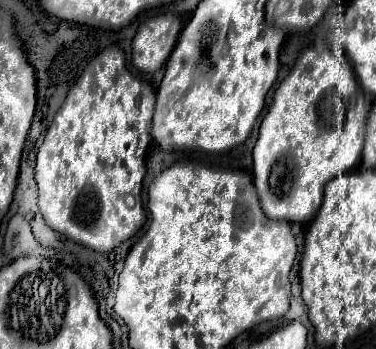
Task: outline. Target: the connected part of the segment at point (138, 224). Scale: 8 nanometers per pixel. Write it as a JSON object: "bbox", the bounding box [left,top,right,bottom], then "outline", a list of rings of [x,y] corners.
{"bbox":[36,47,154,251],"outline":[[[118,47],[104,49],[86,65],[82,77],[70,87],[68,97],[48,127],[44,143],[36,155],[38,205],[46,223],[54,231],[94,251],[112,251],[142,229],[146,223],[146,213],[140,191],[146,173],[144,161],[150,147],[150,119],[154,113],[154,101],[154,87],[136,79],[126,69],[124,53]]]}

